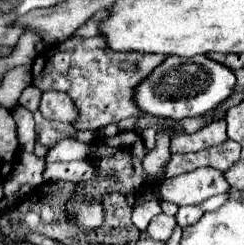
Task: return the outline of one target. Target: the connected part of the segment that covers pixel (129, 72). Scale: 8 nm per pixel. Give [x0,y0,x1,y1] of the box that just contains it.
[33,37,165,131]

